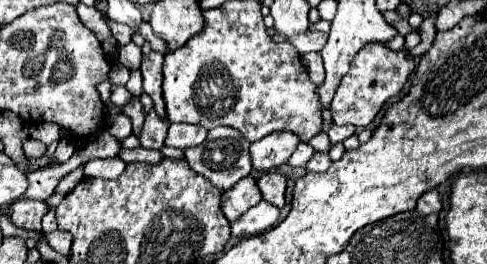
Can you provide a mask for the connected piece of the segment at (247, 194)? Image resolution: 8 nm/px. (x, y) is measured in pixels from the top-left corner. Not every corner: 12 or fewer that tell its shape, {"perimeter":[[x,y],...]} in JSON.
{"perimeter":[[253,176],[225,192],[223,212],[229,222],[261,200]]}

